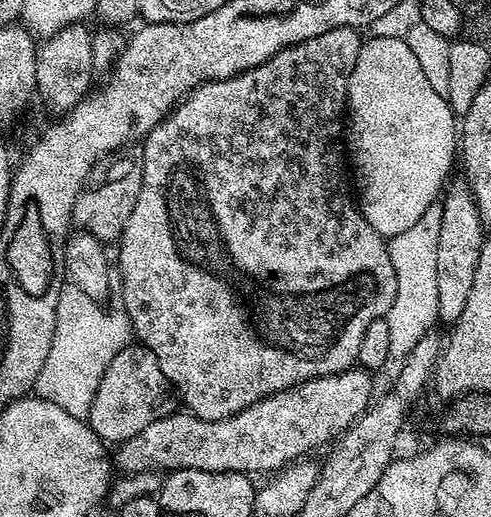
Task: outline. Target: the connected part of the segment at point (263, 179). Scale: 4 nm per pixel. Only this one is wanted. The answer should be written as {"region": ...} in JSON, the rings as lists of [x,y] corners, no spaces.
{"region":[[[354,27],[334,28],[325,34],[317,34],[300,44],[294,44],[283,48],[276,56],[270,56],[264,64],[249,69],[248,72],[239,72],[224,80],[213,80],[194,88],[178,105],[181,116],[187,116],[195,120],[193,126],[189,126],[189,138],[181,142],[185,160],[177,162],[175,166],[161,166],[157,156],[161,158],[161,150],[157,150],[155,140],[145,140],[141,154],[143,160],[143,181],[137,204],[133,208],[132,216],[123,230],[122,236],[117,241],[119,247],[119,264],[123,267],[123,308],[135,327],[138,343],[144,348],[150,348],[151,352],[159,360],[159,365],[164,375],[172,385],[179,387],[183,395],[186,411],[202,420],[224,420],[241,410],[245,410],[251,404],[291,388],[295,384],[302,384],[304,380],[317,377],[316,371],[304,371],[303,360],[319,360],[319,364],[331,354],[331,350],[337,350],[333,346],[337,334],[337,328],[341,322],[349,322],[351,318],[359,316],[361,312],[355,306],[349,306],[349,300],[341,288],[341,278],[355,278],[367,288],[377,292],[377,280],[375,270],[357,270],[353,276],[343,276],[345,270],[353,270],[349,266],[347,252],[388,252],[388,241],[363,217],[363,213],[347,197],[347,188],[343,185],[343,160],[345,164],[345,148],[339,144],[335,135],[340,135],[345,124],[345,92],[344,85],[347,75],[359,56],[361,39],[355,33]]]}

